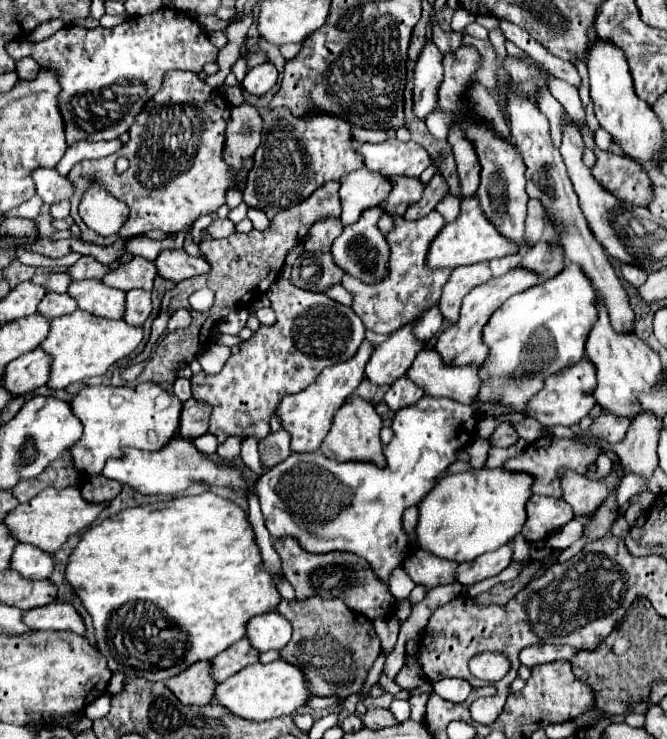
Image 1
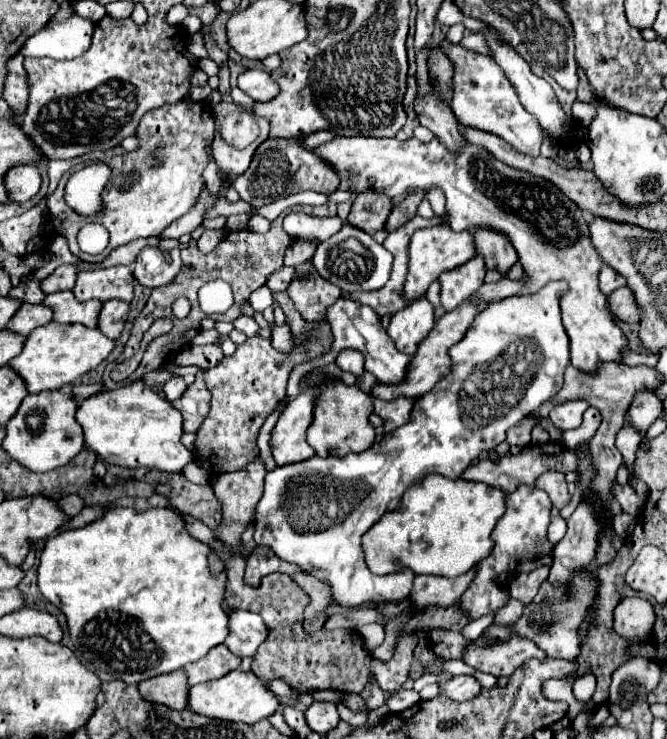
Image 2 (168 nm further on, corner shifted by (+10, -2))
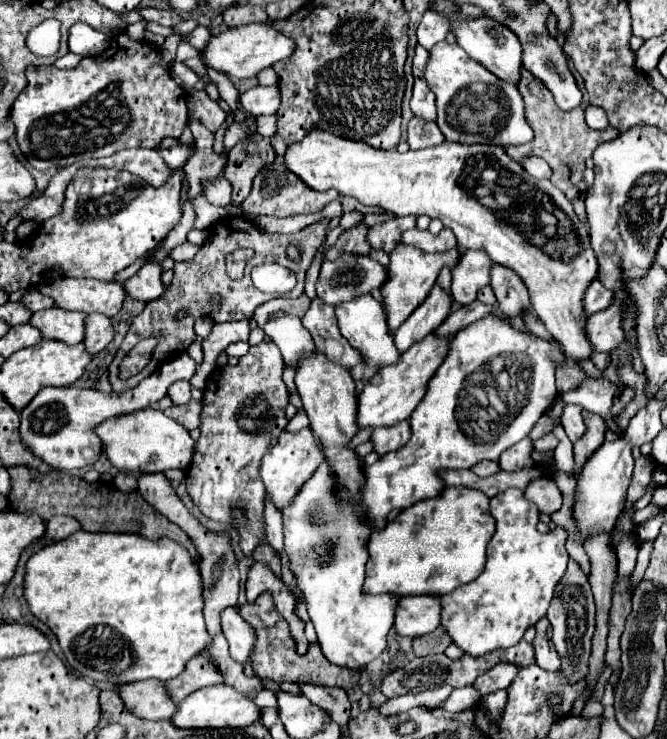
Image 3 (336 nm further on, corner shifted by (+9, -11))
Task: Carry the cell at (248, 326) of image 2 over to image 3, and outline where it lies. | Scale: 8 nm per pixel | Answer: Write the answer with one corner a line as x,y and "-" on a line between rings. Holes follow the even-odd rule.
240,320
240,322
224,322
224,324
214,324
210,336
202,342
204,348
204,362
198,366
196,374
192,376
190,384
196,386
198,390
204,388
204,380
208,378
208,374
216,368
216,358
218,354
232,342
238,340
248,340
250,334
250,326
248,322

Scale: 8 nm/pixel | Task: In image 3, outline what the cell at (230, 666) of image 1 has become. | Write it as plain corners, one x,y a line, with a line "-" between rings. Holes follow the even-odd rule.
198,656
196,660
188,662
186,670
180,676
176,676
174,680
168,680
166,688
174,702
182,702
192,692
206,686
216,686
216,684
224,684
222,672
218,670
218,666
210,656

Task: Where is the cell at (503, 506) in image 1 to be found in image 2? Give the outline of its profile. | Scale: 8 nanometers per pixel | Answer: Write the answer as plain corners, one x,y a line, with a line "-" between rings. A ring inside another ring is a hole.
429,473
421,481
415,481
405,491
399,509
385,513
363,535
363,551
365,551
367,567
375,575
401,573
403,569
411,569
415,575
443,575
443,577
457,577
461,573
467,573
491,553
493,547
491,531
505,513
503,501
505,501
505,493
501,489
493,489
485,483
475,483
465,479
445,479
441,475

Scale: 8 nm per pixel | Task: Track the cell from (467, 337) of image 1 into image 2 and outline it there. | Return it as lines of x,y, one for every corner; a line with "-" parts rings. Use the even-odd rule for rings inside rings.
471,301
467,303
461,303
461,307
445,313
437,323
435,327
429,331
429,335
417,345
417,351
415,355
411,357
411,363
407,367
407,375
401,383
395,383
395,385
387,385
387,383
377,383
373,389
371,389
371,395
375,399
381,399
381,401
393,401
393,399
399,399
399,397
409,397
409,399
417,399
425,393
429,393
429,389
439,381
443,379
447,373
449,373
449,347
453,347
455,343
459,343
459,339
463,339
465,331
471,327
473,323
473,317
479,313
479,307

